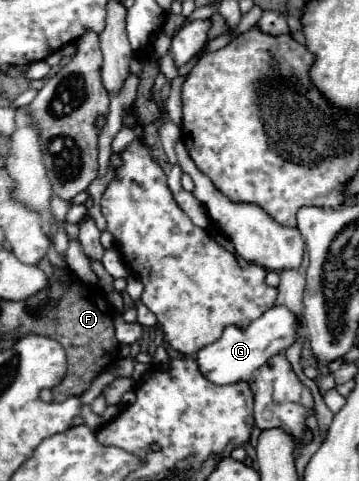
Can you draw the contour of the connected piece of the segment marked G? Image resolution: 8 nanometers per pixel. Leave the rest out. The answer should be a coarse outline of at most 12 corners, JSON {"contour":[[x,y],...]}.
{"contour":[[271,307],[197,353],[217,385],[251,379],[297,341],[299,317]]}

